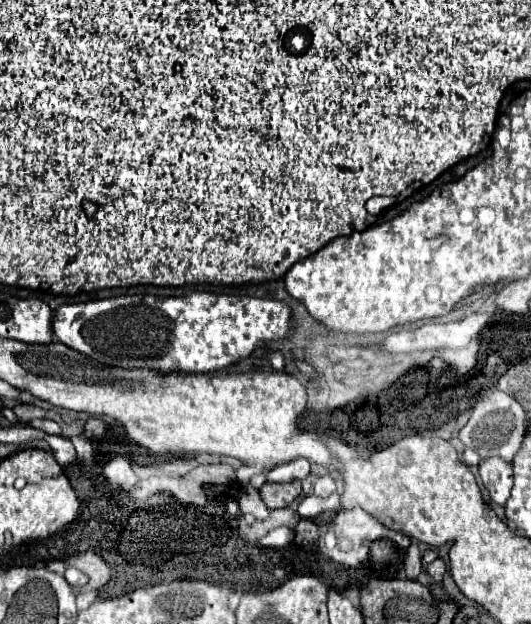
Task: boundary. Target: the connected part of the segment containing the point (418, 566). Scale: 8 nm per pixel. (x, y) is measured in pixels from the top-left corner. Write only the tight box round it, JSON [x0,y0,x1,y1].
[404,543,422,579]

